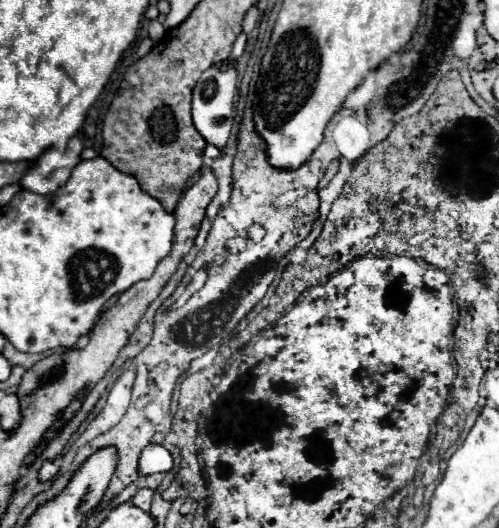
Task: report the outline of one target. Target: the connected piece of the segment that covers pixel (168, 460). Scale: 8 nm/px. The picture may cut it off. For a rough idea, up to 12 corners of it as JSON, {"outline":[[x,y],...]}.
{"outline":[[160,444],[140,454],[140,474],[170,472],[172,454]]}

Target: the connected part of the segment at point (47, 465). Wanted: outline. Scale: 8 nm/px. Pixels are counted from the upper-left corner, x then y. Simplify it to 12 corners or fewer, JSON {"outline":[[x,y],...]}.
{"outline":[[44,460],[38,478],[52,480],[58,474],[54,460]]}

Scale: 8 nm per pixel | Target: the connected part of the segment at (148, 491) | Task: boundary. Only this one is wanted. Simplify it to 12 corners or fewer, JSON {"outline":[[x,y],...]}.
{"outline":[[140,488],[132,498],[138,508],[150,512],[154,490]]}

